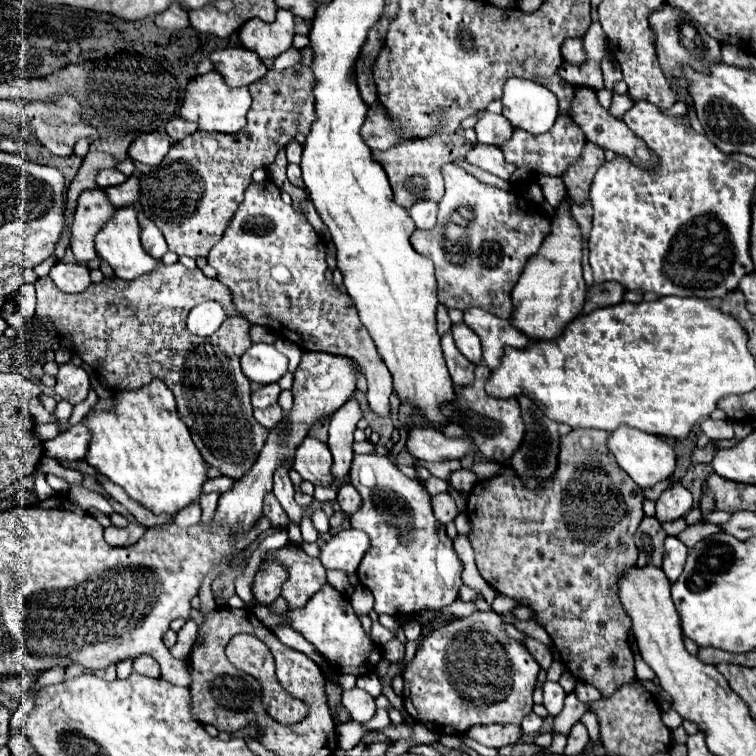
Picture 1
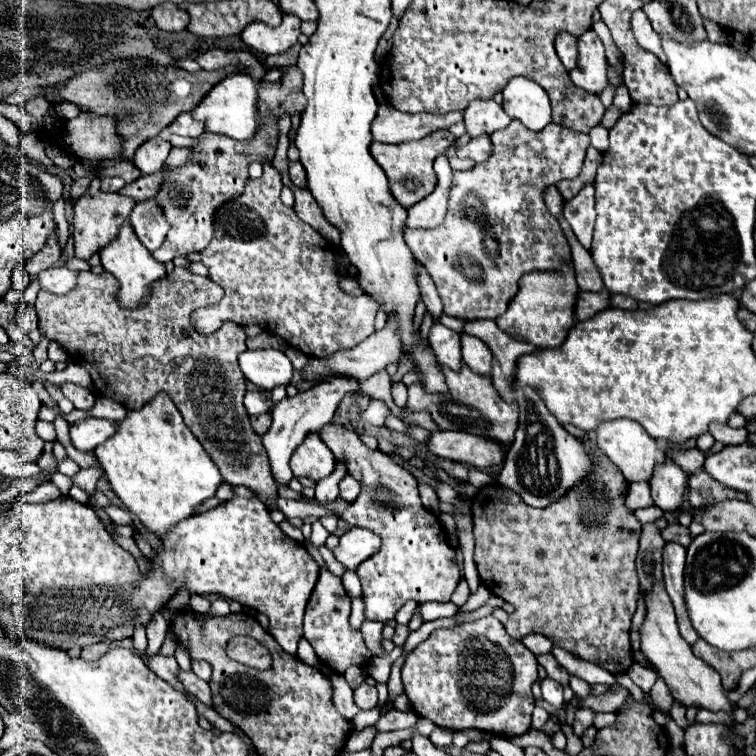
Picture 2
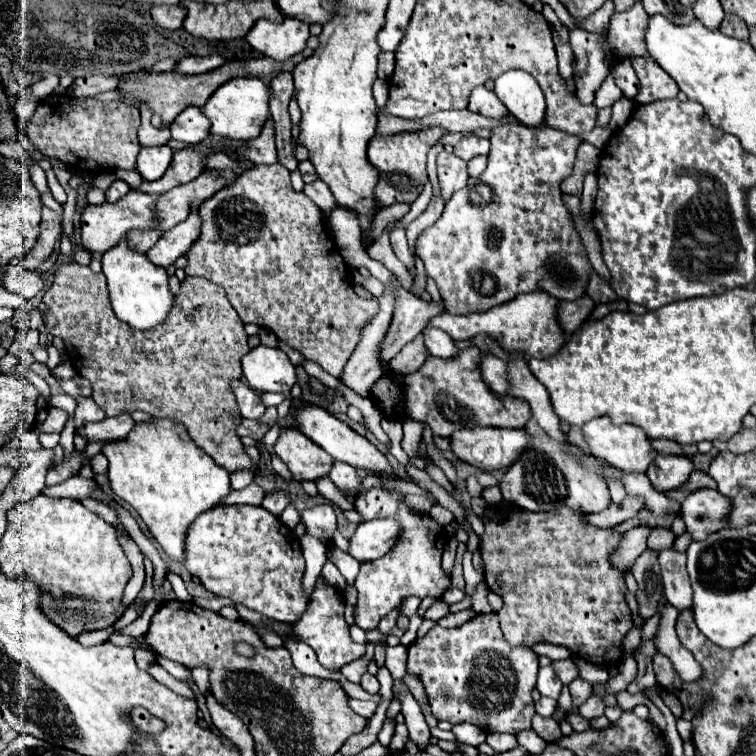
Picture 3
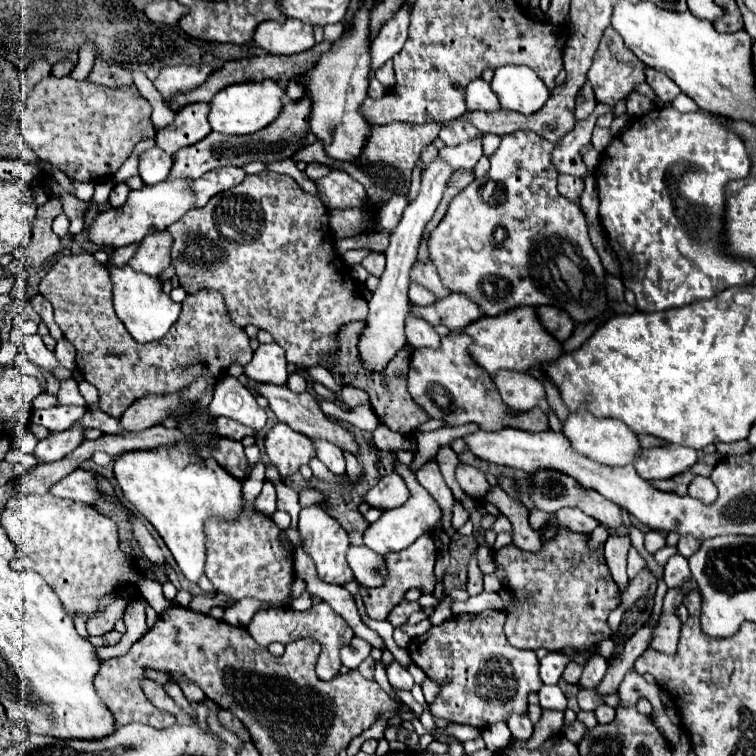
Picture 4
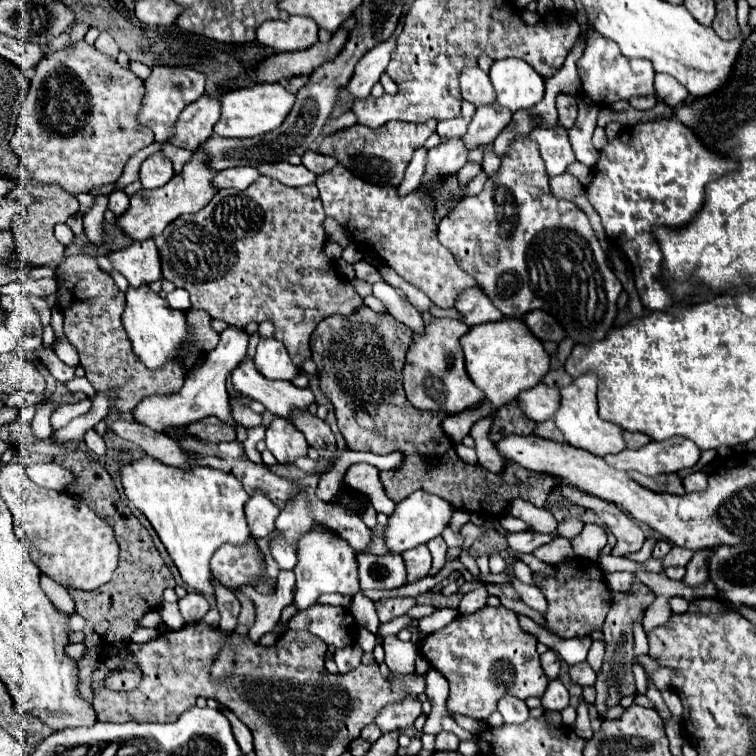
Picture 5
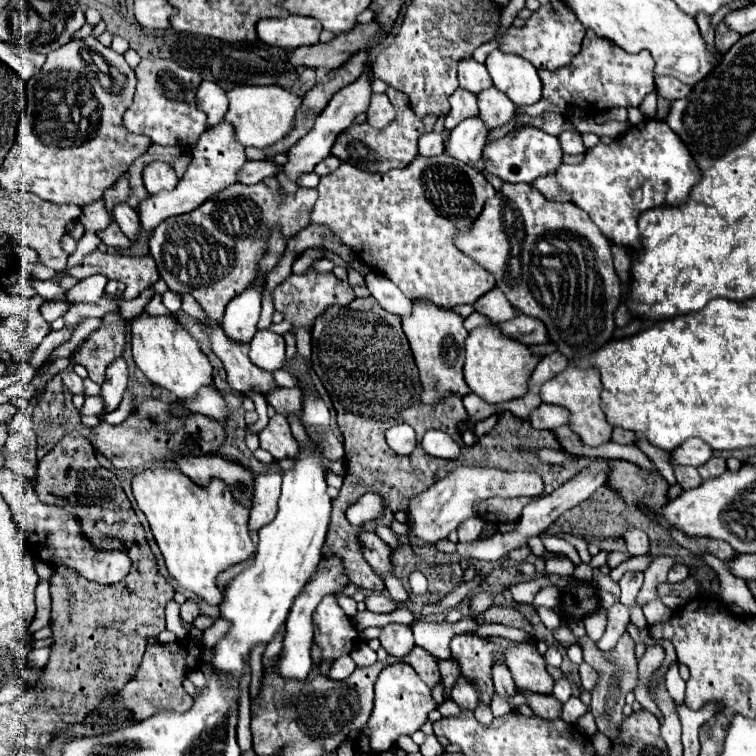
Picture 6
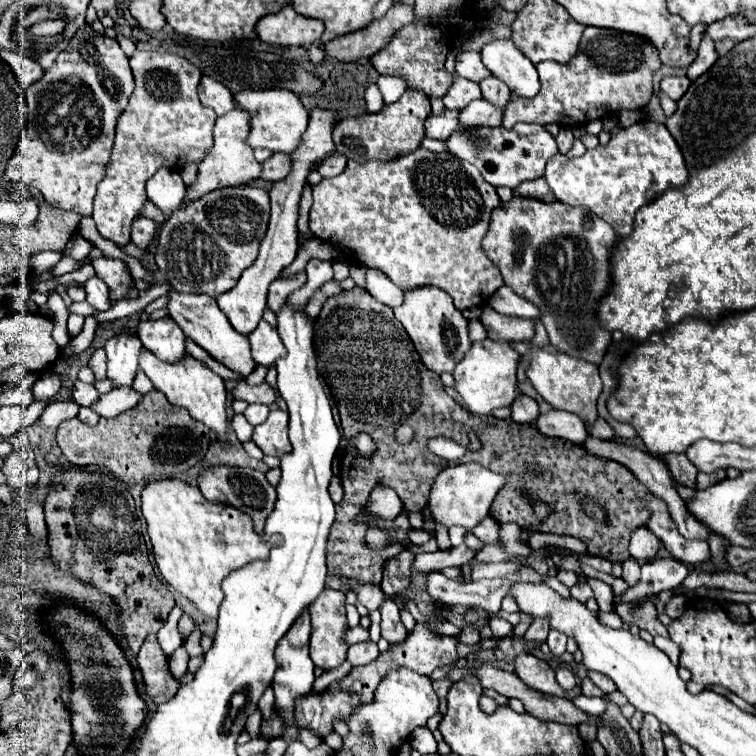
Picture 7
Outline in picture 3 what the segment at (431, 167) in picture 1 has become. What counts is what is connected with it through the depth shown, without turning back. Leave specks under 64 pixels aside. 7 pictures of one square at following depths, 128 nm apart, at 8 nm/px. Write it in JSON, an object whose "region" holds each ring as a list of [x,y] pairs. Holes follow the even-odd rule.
{"region":[[[426,128],[424,132],[414,132],[414,134],[404,134],[404,136],[374,136],[368,144],[368,160],[380,170],[380,182],[376,186],[376,198],[382,206],[392,206],[396,202],[406,202],[412,204],[426,180],[426,154],[428,150],[446,134],[444,128]]]}

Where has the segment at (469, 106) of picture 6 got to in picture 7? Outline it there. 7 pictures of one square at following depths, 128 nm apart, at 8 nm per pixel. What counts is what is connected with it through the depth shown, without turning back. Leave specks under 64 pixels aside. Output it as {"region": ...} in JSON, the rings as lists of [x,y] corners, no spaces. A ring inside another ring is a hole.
{"region":[[[458,76],[456,82],[452,84],[452,88],[448,90],[448,96],[444,96],[444,106],[448,110],[462,110],[472,100],[478,100],[478,98],[482,98],[480,96],[480,86]]]}

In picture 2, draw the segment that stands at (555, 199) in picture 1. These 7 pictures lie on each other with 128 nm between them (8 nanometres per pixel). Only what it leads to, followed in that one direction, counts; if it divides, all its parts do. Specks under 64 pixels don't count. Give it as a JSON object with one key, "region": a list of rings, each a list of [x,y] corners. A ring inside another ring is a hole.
{"region":[[[560,216],[560,228],[562,232],[566,234],[566,240],[568,240],[568,246],[572,250],[572,260],[574,260],[574,266],[576,266],[576,280],[578,280],[578,286],[580,290],[600,290],[604,284],[600,280],[600,274],[596,272],[594,268],[594,262],[590,258],[590,252],[582,248],[582,244],[576,240],[570,224],[566,222],[564,216]]]}

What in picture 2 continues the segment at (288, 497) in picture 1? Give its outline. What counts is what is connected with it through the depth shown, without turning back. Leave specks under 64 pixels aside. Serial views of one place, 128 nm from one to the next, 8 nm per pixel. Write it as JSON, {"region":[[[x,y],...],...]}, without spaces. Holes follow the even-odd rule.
{"region":[[[334,378],[328,382],[320,382],[316,386],[312,386],[306,392],[298,392],[294,398],[284,398],[280,402],[274,404],[272,408],[272,426],[270,430],[262,436],[264,448],[270,456],[270,468],[272,468],[272,476],[276,482],[280,482],[282,486],[288,486],[288,482],[294,478],[292,470],[290,470],[290,456],[294,454],[294,450],[304,442],[304,438],[312,432],[318,432],[322,426],[326,426],[330,422],[330,418],[334,416],[334,410],[338,408],[338,402],[344,398],[344,394],[348,392],[358,392],[360,384],[352,384],[352,380],[344,380],[344,378]]]}

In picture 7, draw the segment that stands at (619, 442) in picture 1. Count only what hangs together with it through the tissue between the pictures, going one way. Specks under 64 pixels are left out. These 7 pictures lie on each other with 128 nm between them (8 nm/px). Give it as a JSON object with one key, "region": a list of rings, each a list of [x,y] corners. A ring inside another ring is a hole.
{"region":[[[532,346],[530,354],[532,354],[532,364],[526,374],[528,374],[530,382],[534,384],[536,392],[554,410],[566,410],[566,412],[578,414],[584,420],[584,424],[594,424],[598,418],[596,402],[602,392],[602,380],[598,374],[598,366],[588,364],[584,360],[576,360],[574,356],[562,354],[560,350],[552,348],[552,346],[544,346],[544,348]]]}

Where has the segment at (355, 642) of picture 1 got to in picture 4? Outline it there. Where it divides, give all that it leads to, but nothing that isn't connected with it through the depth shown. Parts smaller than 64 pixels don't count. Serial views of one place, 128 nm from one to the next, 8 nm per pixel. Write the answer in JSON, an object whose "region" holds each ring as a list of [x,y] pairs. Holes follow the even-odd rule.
{"region":[[[320,602],[306,612],[294,612],[290,608],[260,608],[252,616],[252,620],[248,624],[248,632],[260,646],[268,646],[272,642],[288,644],[288,642],[294,642],[300,638],[310,638],[310,640],[320,642],[322,652],[320,652],[315,671],[317,676],[324,681],[331,680],[339,674],[342,665],[339,650],[342,646],[350,644],[350,640],[354,636],[352,628],[346,624],[346,620],[342,616],[338,616],[326,602]]]}

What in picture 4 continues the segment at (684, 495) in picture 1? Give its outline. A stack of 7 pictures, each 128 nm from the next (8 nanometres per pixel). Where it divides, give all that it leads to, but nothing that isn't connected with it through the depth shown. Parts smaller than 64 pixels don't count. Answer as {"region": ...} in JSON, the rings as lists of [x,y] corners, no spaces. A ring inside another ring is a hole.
{"region":[[[664,444],[658,448],[642,450],[634,466],[644,480],[664,480],[690,470],[694,462],[696,462],[696,450],[676,444]]]}

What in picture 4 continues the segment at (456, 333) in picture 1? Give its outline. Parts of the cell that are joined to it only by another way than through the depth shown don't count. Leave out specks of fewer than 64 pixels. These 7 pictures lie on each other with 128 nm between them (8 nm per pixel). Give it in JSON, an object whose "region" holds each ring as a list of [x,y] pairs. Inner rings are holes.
{"region":[[[500,370],[496,376],[492,376],[492,382],[500,392],[504,404],[520,412],[538,406],[538,400],[546,396],[544,386],[536,378],[522,372]]]}

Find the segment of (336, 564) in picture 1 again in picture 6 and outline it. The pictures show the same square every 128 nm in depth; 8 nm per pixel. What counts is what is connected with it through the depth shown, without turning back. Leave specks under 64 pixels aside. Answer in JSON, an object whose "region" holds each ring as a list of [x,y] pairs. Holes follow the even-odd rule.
{"region":[[[462,466],[448,474],[446,478],[438,480],[432,488],[428,488],[422,494],[416,494],[410,498],[410,504],[406,508],[408,516],[408,530],[412,536],[424,540],[424,542],[438,542],[448,536],[448,532],[456,530],[456,526],[466,520],[474,518],[474,504],[480,500],[486,500],[490,496],[502,496],[502,498],[514,498],[514,496],[530,496],[536,498],[542,494],[542,478],[536,472],[502,472],[494,468],[468,468]]]}

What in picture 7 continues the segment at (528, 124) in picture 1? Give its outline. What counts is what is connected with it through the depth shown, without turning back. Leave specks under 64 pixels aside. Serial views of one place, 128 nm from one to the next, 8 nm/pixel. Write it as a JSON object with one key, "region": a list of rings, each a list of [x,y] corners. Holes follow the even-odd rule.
{"region":[[[494,40],[482,48],[484,66],[502,80],[510,92],[522,98],[534,98],[540,90],[534,64],[516,48],[512,40]]]}

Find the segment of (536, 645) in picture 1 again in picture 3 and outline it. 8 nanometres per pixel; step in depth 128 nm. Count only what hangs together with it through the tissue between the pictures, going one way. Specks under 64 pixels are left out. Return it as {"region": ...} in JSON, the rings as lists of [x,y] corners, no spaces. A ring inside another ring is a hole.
{"region":[[[568,658],[568,660],[560,660],[560,662],[552,662],[550,664],[552,668],[554,668],[554,672],[556,672],[556,676],[560,678],[560,682],[562,684],[570,684],[574,678],[578,678],[578,670],[576,670],[576,666],[574,666],[574,662]]]}

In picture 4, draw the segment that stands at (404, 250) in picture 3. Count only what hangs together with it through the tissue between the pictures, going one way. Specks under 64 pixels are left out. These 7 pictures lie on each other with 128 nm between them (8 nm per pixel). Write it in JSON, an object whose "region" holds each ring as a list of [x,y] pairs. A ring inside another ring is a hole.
{"region":[[[394,196],[388,204],[384,204],[380,210],[378,210],[378,216],[380,216],[380,220],[378,220],[378,224],[386,230],[386,232],[394,232],[394,228],[396,228],[396,224],[400,222],[400,216],[402,216],[402,212],[404,212],[404,208],[406,208],[406,196]]]}

